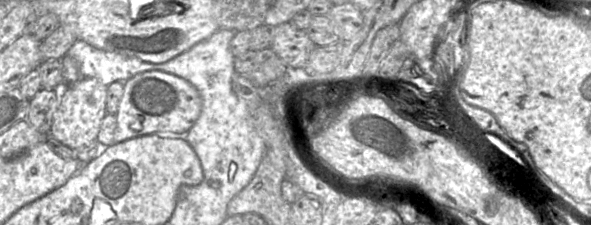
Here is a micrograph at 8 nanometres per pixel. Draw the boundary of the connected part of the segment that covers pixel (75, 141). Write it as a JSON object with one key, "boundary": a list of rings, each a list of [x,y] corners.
{"boundary":[[[82,78],[60,90],[58,107],[48,136],[71,149],[78,150],[97,140],[99,129],[106,111],[107,86],[94,78]]]}

